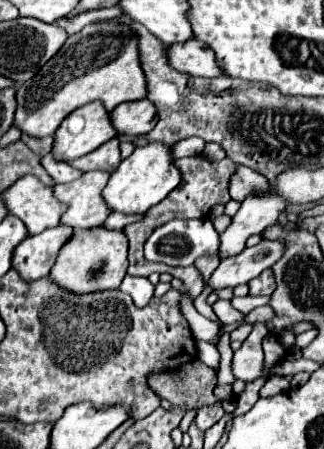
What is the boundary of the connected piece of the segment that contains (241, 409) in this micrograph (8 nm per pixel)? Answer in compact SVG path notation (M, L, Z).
M262 377L262 379L256 379L256 381L246 383L244 393L236 397L236 401L238 401L238 409L234 411L234 415L246 413L246 411L250 411L250 407L254 407L254 403L258 401L258 391L260 391L260 387L264 385L264 381L266 381L266 379Z

